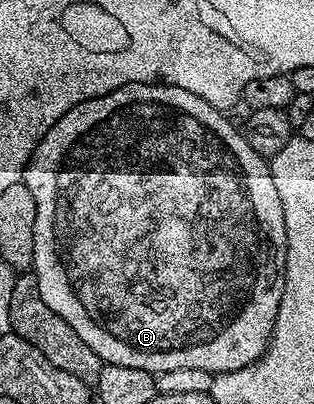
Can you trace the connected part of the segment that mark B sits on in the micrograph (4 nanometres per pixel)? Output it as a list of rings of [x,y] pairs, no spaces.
[[[163,84],[123,86],[117,90],[111,90],[109,94],[100,94],[97,98],[87,98],[86,101],[78,103],[77,106],[72,106],[70,112],[60,115],[60,119],[52,125],[50,132],[44,134],[44,139],[36,146],[32,159],[24,167],[22,180],[26,184],[26,188],[30,188],[36,205],[32,265],[42,300],[46,300],[46,304],[50,304],[50,308],[54,308],[54,312],[58,312],[58,316],[62,316],[62,320],[66,320],[66,324],[70,324],[70,328],[74,328],[74,332],[78,332],[78,336],[83,342],[90,344],[90,348],[94,348],[94,352],[98,352],[101,363],[118,364],[122,368],[142,368],[154,375],[162,372],[174,372],[174,368],[202,368],[202,372],[210,372],[215,376],[234,372],[238,368],[246,368],[264,355],[264,349],[272,338],[274,320],[278,316],[278,304],[282,300],[282,292],[284,291],[288,241],[286,240],[286,220],[282,212],[282,199],[278,196],[278,187],[274,185],[272,168],[266,161],[265,155],[254,152],[254,148],[250,148],[250,144],[244,139],[243,133],[237,127],[230,125],[227,117],[221,111],[215,110],[210,104],[206,104],[206,100],[202,100],[177,86]]]

